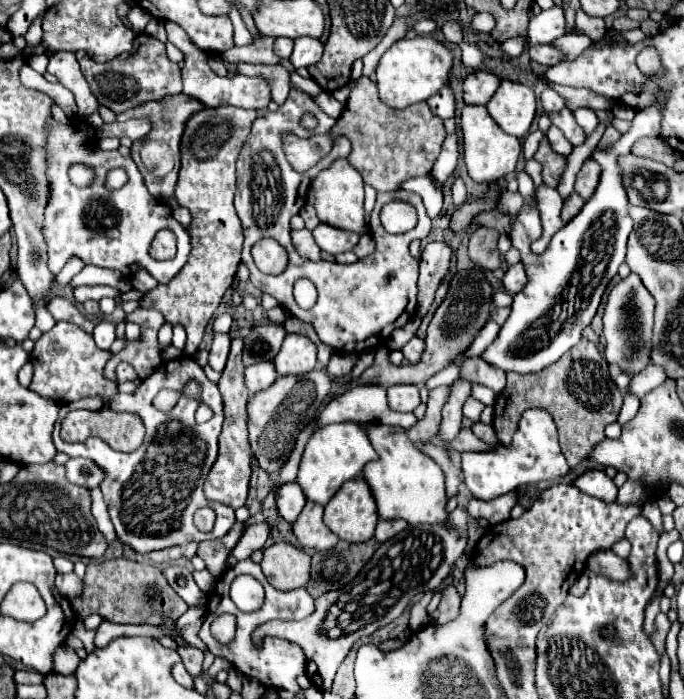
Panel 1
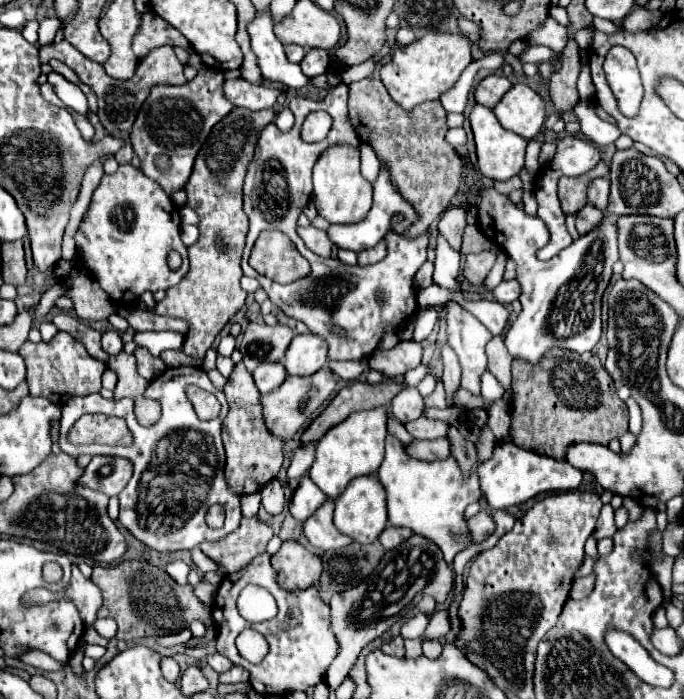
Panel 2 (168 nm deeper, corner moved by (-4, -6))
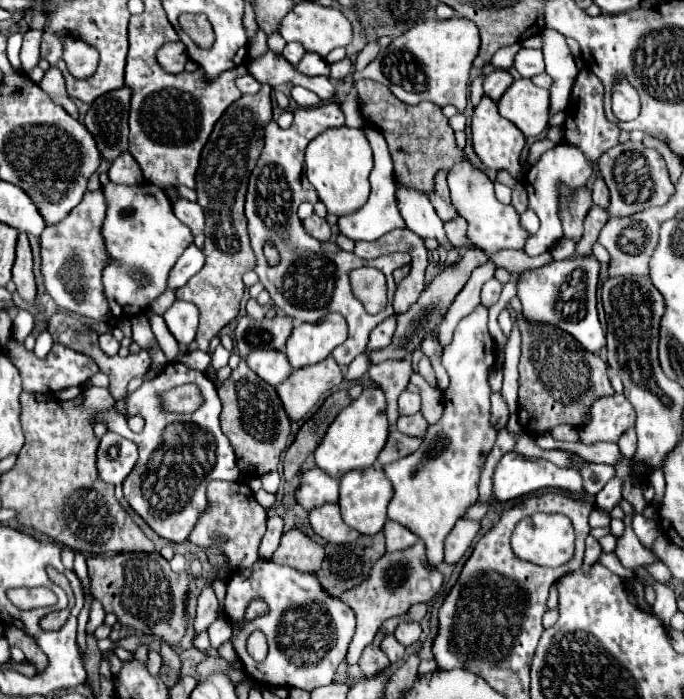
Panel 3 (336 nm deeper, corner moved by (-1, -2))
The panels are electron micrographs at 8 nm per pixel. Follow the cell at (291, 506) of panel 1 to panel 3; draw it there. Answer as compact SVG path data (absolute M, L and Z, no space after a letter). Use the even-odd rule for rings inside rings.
M318 468L306 470L300 474L300 486L294 498L296 498L296 504L300 504L304 510L318 508L326 502L336 502L338 500L338 480Z

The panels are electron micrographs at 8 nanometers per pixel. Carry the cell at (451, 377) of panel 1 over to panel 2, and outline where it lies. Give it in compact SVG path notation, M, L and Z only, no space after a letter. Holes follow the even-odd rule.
M488 370L481 376L481 389L483 393L487 393L487 398L483 398L487 403L494 402L504 395L504 389Z

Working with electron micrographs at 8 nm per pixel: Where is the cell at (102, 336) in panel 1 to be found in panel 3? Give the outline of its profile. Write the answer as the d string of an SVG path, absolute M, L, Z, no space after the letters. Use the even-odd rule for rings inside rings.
M106 332L106 334L100 334L100 348L104 354L116 356L120 350L120 342L112 336L112 332Z

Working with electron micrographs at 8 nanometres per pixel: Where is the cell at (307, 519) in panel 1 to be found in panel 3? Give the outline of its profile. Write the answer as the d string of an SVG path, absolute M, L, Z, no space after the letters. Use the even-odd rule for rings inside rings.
M322 504L314 508L308 518L310 518L312 530L326 542L346 544L346 542L354 542L360 536L356 530L344 524L344 520L340 518L338 504Z

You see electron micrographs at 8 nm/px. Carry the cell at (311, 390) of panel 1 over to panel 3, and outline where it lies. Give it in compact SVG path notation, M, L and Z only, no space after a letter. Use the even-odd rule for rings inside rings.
M328 356L318 364L294 370L286 382L276 386L276 392L290 420L302 420L316 406L316 402L342 380L344 376L336 360Z

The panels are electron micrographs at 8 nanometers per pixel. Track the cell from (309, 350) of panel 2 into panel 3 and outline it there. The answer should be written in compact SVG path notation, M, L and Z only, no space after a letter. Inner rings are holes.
M330 314L328 320L316 324L300 324L286 342L286 356L292 368L304 368L324 360L336 346L346 340L346 322L340 314Z

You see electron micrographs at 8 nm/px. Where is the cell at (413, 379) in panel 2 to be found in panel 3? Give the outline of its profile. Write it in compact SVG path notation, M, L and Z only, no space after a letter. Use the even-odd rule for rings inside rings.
M364 388L360 398L346 406L330 424L324 440L314 452L316 466L334 478L342 478L346 472L356 468L368 468L376 462L380 450L386 444L386 438L388 438L386 394L382 392L382 388Z

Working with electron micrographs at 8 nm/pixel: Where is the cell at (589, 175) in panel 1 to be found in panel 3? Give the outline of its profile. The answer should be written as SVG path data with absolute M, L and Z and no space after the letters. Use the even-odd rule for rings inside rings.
M598 176L596 180L594 180L594 184L592 184L592 200L594 200L594 204L596 206L600 206L600 208L608 208L608 202L610 202L610 196L608 196L608 188L606 188L606 184L604 184L604 180Z

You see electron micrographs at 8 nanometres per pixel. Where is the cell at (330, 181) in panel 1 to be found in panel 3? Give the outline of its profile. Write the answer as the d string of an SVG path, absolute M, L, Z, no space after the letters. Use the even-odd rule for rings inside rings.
M330 128L324 134L316 136L306 148L306 176L316 188L318 198L326 204L328 214L346 216L362 208L368 200L370 184L368 174L372 170L372 148L358 128Z

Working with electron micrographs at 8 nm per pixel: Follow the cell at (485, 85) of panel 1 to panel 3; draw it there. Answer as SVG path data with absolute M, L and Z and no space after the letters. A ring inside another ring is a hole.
M494 70L484 80L484 96L492 98L494 102L500 100L500 96L508 90L508 86L514 82L514 78L506 70Z

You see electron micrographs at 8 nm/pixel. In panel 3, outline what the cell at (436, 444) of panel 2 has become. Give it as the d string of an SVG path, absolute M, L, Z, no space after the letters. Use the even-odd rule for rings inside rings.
M392 430L390 436L388 436L388 442L386 446L382 448L380 456L378 456L378 462L380 466L386 466L390 462L396 462L404 456L410 456L410 452L418 450L422 444L422 438L410 438L398 430Z

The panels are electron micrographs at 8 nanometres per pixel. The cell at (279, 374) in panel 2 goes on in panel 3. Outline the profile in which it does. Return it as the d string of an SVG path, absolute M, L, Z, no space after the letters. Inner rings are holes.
M274 350L252 352L246 358L246 362L270 386L278 386L290 376L290 362L284 352L274 352Z

